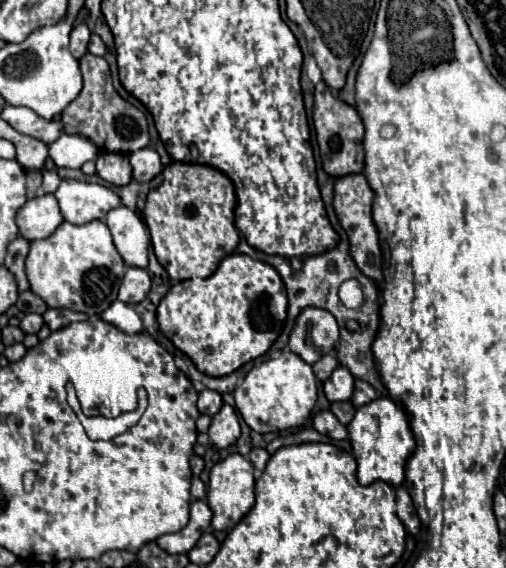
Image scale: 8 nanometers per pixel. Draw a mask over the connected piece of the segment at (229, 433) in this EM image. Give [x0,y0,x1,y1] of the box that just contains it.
[208,404,240,448]

